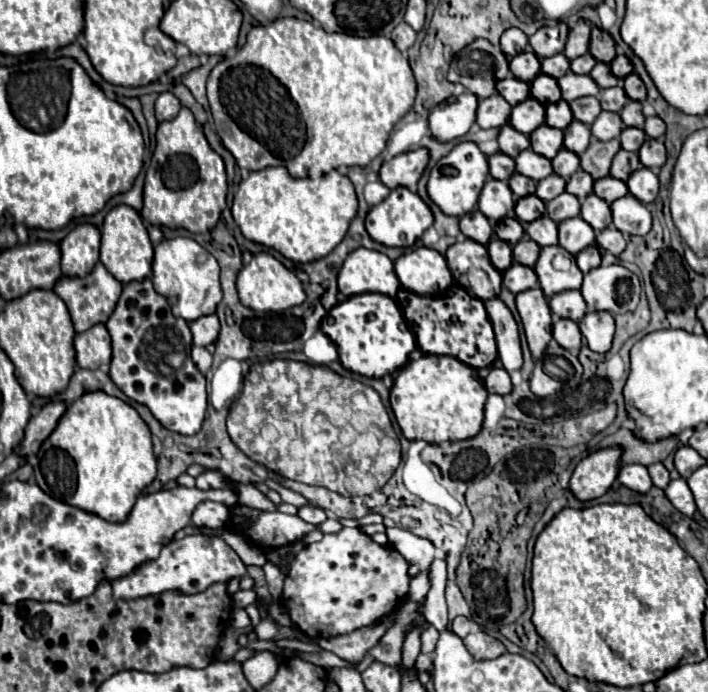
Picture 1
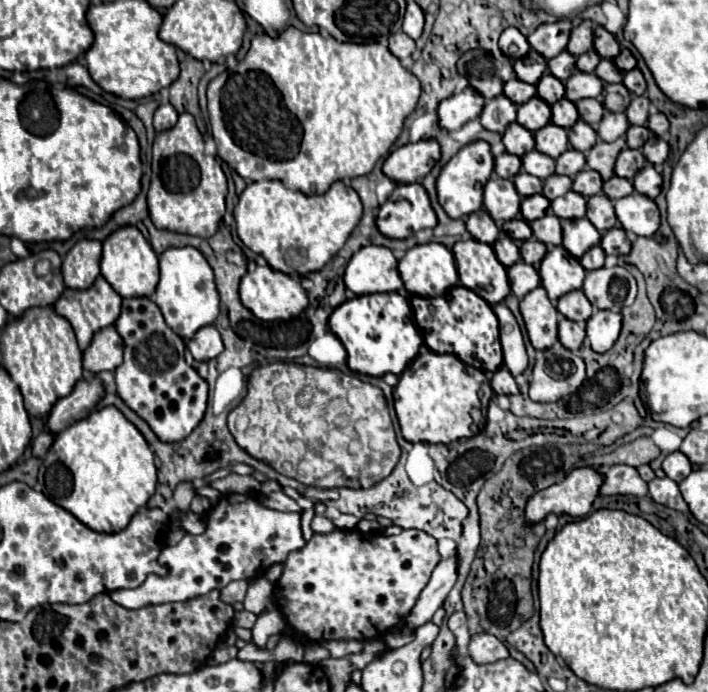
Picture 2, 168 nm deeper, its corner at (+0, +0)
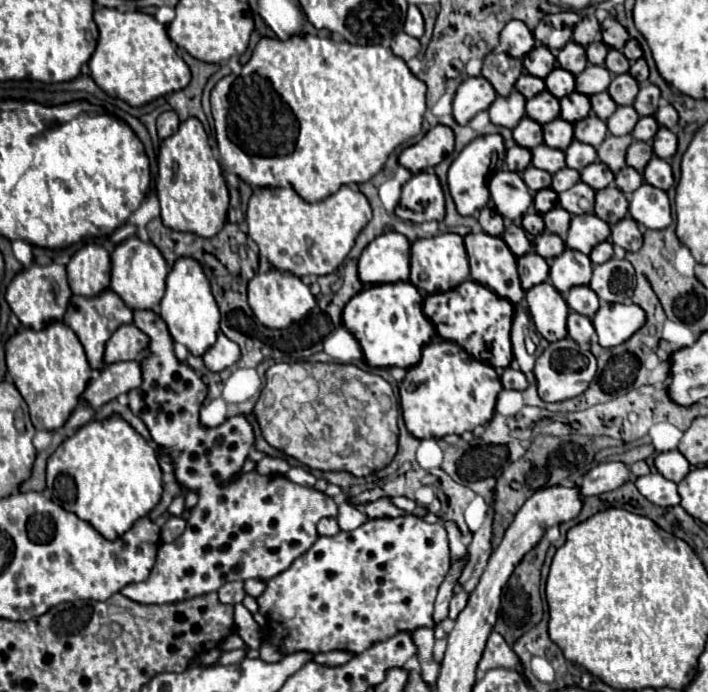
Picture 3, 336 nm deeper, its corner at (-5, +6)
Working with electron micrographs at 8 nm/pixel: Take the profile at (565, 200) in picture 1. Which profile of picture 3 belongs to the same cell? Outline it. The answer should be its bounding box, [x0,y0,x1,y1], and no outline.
[559,182,595,214]

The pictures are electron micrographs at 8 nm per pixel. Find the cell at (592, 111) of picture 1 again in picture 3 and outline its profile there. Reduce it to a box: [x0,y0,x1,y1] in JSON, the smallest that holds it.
[591,92,617,120]

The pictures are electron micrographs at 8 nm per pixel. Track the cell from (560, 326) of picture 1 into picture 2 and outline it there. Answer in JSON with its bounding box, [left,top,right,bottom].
[558,316,586,352]

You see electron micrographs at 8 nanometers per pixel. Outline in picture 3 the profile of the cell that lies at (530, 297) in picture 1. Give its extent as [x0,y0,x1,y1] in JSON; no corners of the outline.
[525,282,569,342]

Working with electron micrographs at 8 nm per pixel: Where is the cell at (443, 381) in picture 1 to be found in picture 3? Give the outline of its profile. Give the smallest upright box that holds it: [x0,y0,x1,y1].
[399,340,501,440]

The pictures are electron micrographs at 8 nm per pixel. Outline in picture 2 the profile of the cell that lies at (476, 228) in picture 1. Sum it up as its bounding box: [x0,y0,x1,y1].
[466,208,498,246]

